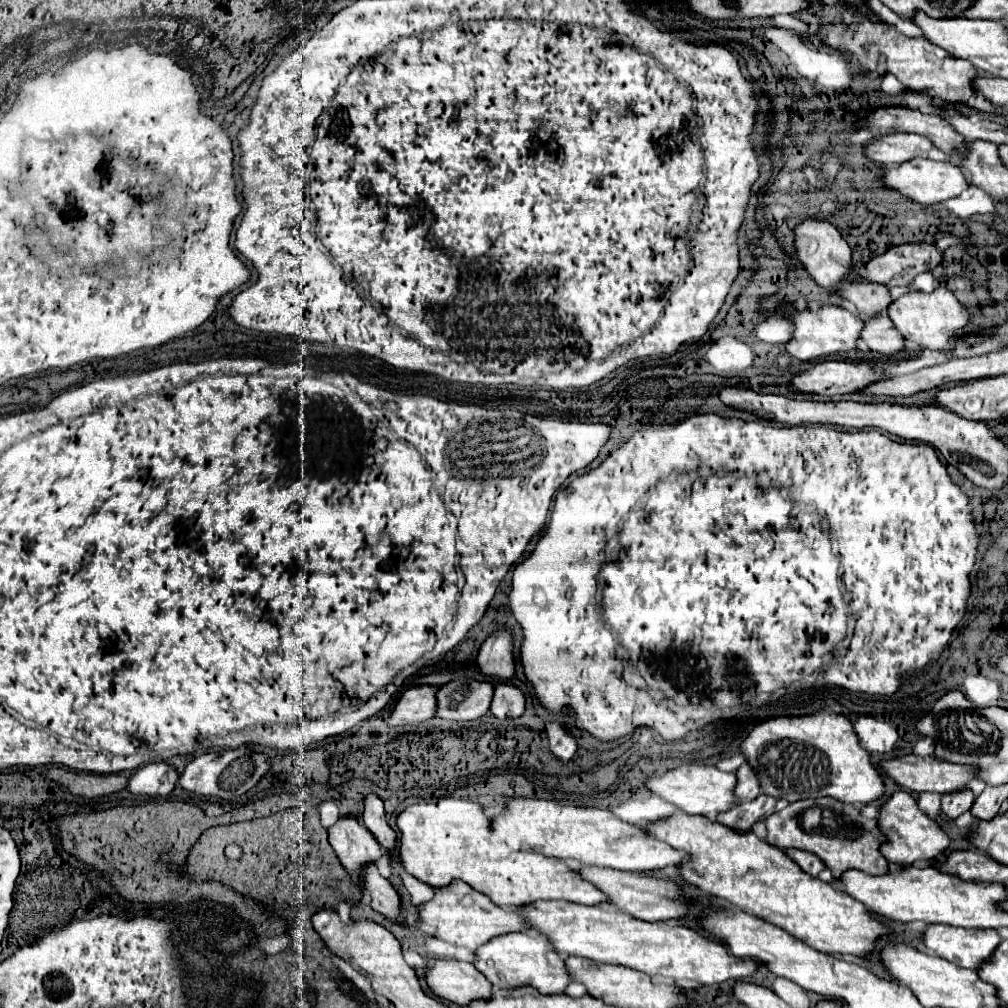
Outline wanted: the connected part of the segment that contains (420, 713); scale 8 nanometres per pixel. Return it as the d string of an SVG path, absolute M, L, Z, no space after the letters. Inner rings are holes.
M422 684L408 688L398 704L392 710L390 726L404 726L404 724L420 724L434 716L436 712L436 692L440 686Z

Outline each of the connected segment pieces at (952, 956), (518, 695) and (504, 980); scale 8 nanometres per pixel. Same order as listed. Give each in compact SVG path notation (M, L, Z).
M930 924L924 930L922 942L936 956L950 960L962 968L976 970L982 960L988 960L996 946L1000 944L1000 936L990 928L956 928L948 924Z
M512 682L496 684L490 714L494 714L496 718L518 718L524 714L524 708L526 708L526 696L516 684Z
M510 932L510 936L496 936L494 940L482 944L476 950L474 966L490 980L496 988L518 988L532 986L542 994L562 994L570 984L570 976L564 966L564 958L554 952L548 940L540 934L528 932Z

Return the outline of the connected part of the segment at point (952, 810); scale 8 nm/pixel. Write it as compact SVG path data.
M962 788L962 792L948 792L942 796L942 812L948 818L958 818L960 814L968 812L974 804L974 792L970 788Z

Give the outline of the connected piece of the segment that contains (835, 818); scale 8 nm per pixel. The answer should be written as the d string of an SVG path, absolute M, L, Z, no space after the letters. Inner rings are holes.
M830 796L808 798L788 804L784 810L766 816L768 842L778 848L800 848L816 854L832 870L834 878L840 878L846 870L862 870L866 874L886 874L888 862L880 854L878 846L884 842L882 832L876 826L876 820L860 816L860 806L838 802Z

